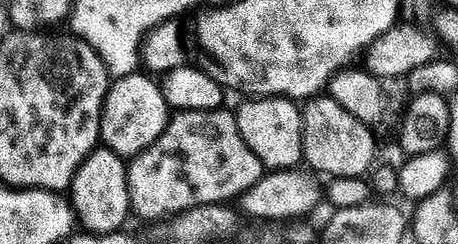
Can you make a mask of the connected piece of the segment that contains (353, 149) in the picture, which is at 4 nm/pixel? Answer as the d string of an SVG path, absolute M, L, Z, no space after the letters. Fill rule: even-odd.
M317 96L301 110L301 153L309 170L335 178L365 178L374 169L370 131L354 120L335 99ZM369 170L369 171L368 171Z

